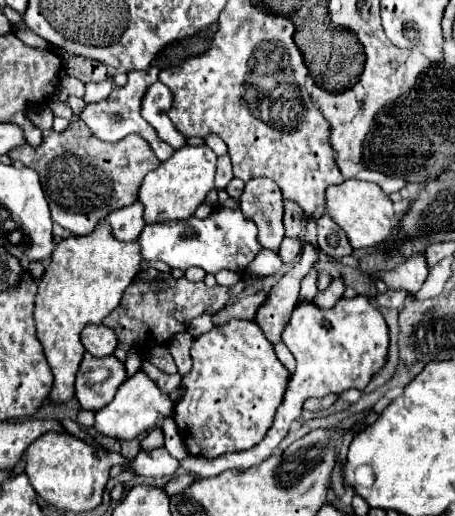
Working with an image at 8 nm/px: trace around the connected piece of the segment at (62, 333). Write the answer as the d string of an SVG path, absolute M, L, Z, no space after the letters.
M103 220L91 234L87 236L67 236L55 246L55 252L51 256L51 262L39 280L39 294L35 300L35 324L37 324L37 336L43 346L43 354L51 366L53 372L53 388L49 392L49 402L65 404L73 398L73 382L77 368L81 364L81 358L85 354L85 348L79 340L81 330L85 324L101 324L101 320L113 312L119 306L121 294L131 284L139 268L141 254L137 242L117 242L111 234L111 228L107 220Z

